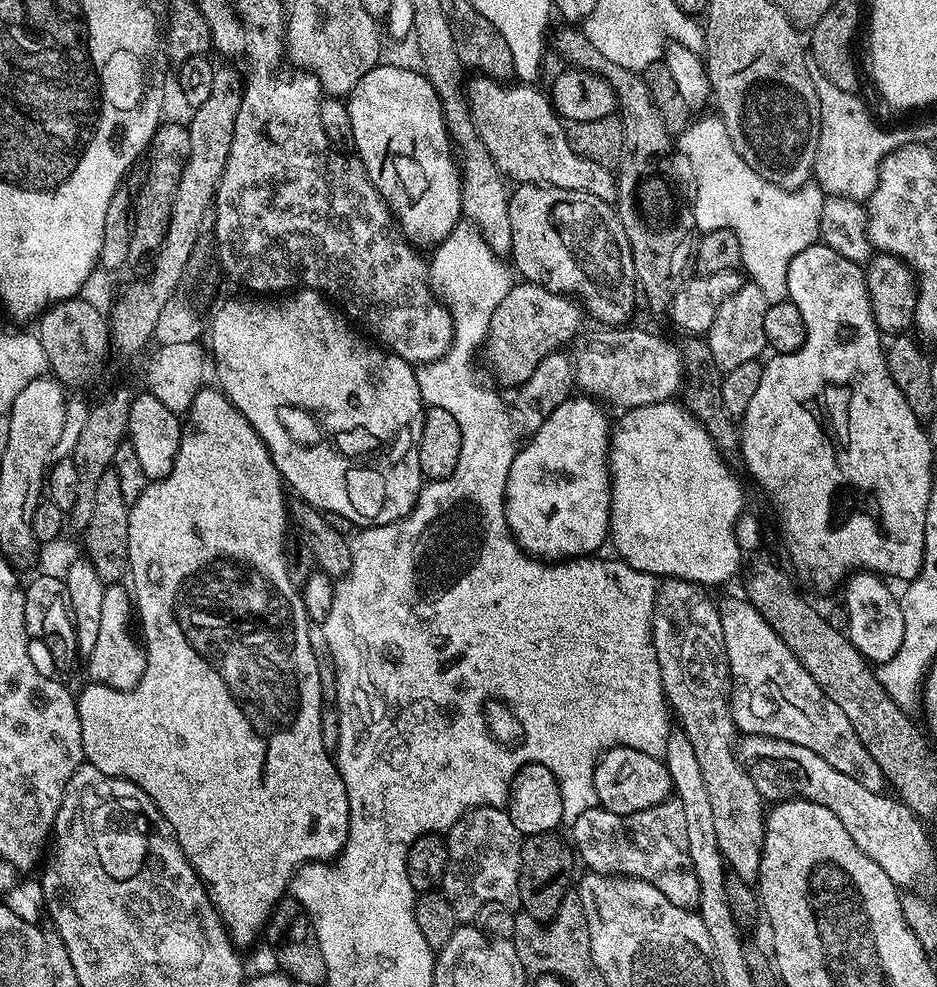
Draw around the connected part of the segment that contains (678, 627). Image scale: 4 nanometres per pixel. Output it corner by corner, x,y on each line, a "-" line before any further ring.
665,579
656,589
656,609
652,615
652,641
662,674
665,697
675,719
676,716
680,719
679,731
686,734
690,746
694,748
694,755
698,758
698,767
702,769
702,782
706,782
706,794
710,797
714,838
718,838
718,850
724,856
724,863
730,869
731,875
752,882
759,877
762,866
766,801
758,794
754,778
750,778
750,774
741,766
738,759
738,748
734,743
738,729
732,717
730,703
732,673
728,670
728,655
722,634
720,610
717,601
715,599
712,601
707,595
711,596
699,584

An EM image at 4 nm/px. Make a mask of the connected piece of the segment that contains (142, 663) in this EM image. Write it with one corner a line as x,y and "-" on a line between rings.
109,583
102,598
102,627
98,630
94,650
86,654
86,660
89,674
98,683
105,684
105,689
114,692
130,692
134,686
138,686
146,670
148,658
145,649
138,640
136,645
136,640
132,637
132,620
134,621
133,593
123,583

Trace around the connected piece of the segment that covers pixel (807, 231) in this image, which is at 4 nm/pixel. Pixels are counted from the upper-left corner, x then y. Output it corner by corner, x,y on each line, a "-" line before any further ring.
719,115
704,116
701,120
693,119
685,132
679,133
678,152
684,156
696,156
696,204
694,212
699,223
704,226
715,223
727,226
736,231
738,242
742,246
742,264
746,269
752,268
751,279
766,294
769,304
777,304
788,299
788,267
794,254
802,254
806,246
820,240
820,214
826,199
826,194
820,185
809,182
794,192
780,189
773,182
766,181
750,168
735,152
730,135
726,132

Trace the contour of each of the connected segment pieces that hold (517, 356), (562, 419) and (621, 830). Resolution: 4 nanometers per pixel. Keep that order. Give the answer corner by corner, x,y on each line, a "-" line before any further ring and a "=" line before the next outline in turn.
513,283
506,298
502,298
498,310
494,310
488,327
486,341
488,364
496,371
496,376
502,383
513,384
513,386
524,384
526,378
530,378
530,374
534,374
534,370
538,370
538,362
542,362
542,358
546,358
552,352
559,352
565,347
564,343
575,336
583,320
586,320
585,309
573,297
561,296
560,293
551,292
537,284
=
576,394
566,402
562,402
551,414
538,426
529,436
528,445
521,447
516,453
514,462
510,468
507,478
506,494
504,495
504,509
508,530
517,544
528,553
529,556
545,562
559,562
561,560
574,560
577,558
588,558
599,550
603,544
607,545
610,540
608,527
610,526
610,514
612,513
612,478
608,470
608,446
610,443
610,420
604,413
605,405
597,402
591,395
=
669,798
658,806
650,806
646,810
638,810
634,814
625,816
619,816
613,812
607,812
605,808
594,806
586,810
586,814
578,817
578,822
570,826
570,832
572,832
571,843
579,859
580,856
584,859
585,869
601,872
604,876
630,876
633,880
650,882
650,886
662,890
662,894
666,894
666,898
670,898
670,902
674,902
674,906
679,908
692,910
699,905
700,887
690,862
686,842
686,814
682,814
679,800

